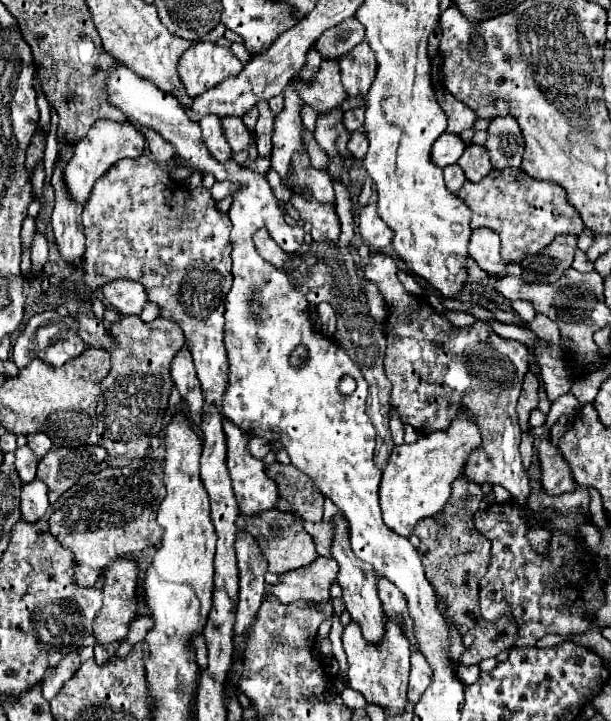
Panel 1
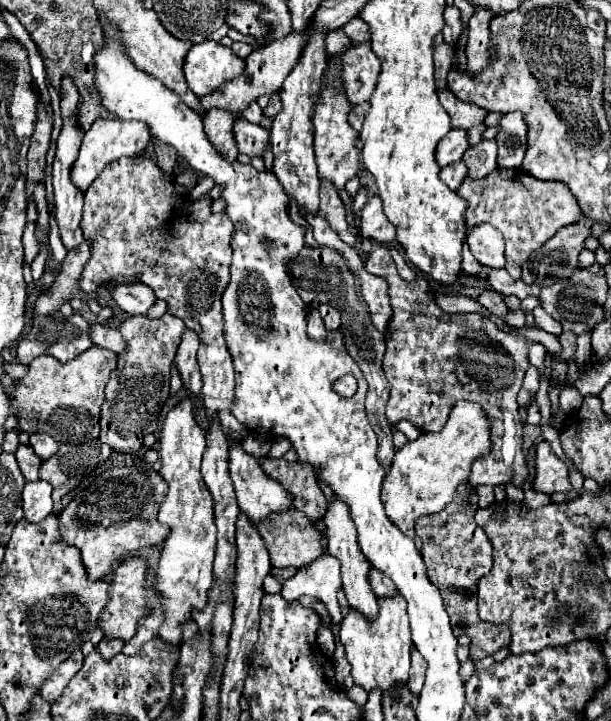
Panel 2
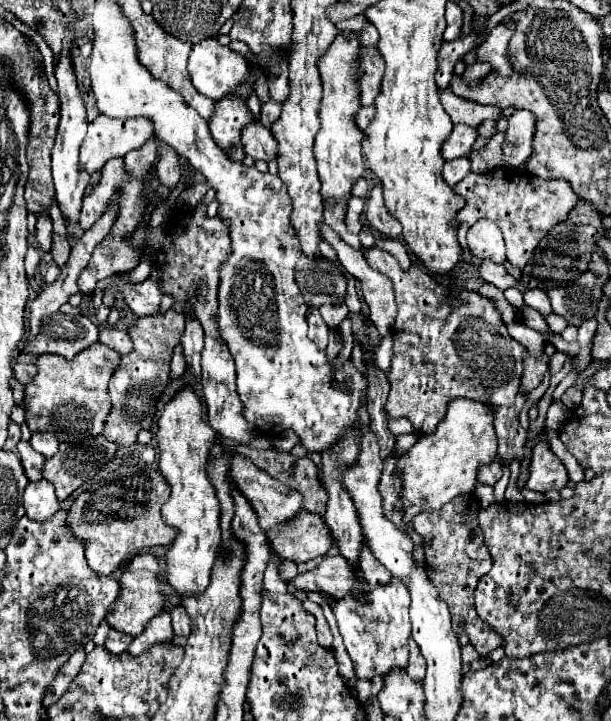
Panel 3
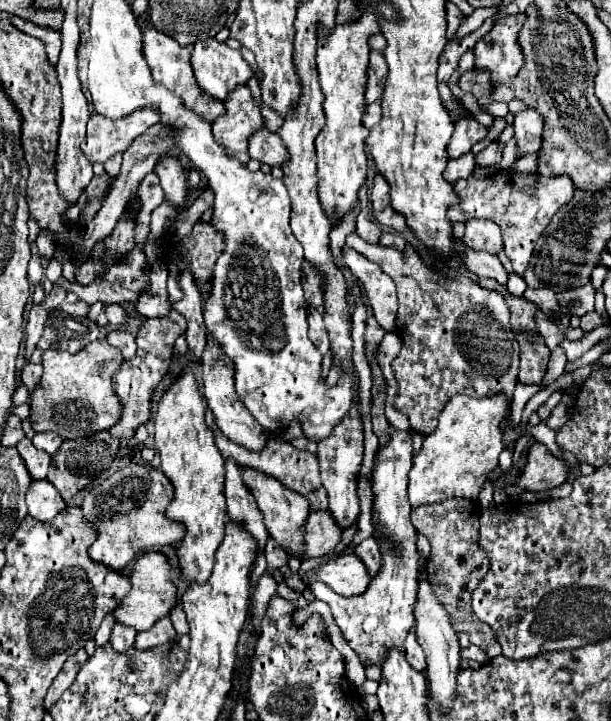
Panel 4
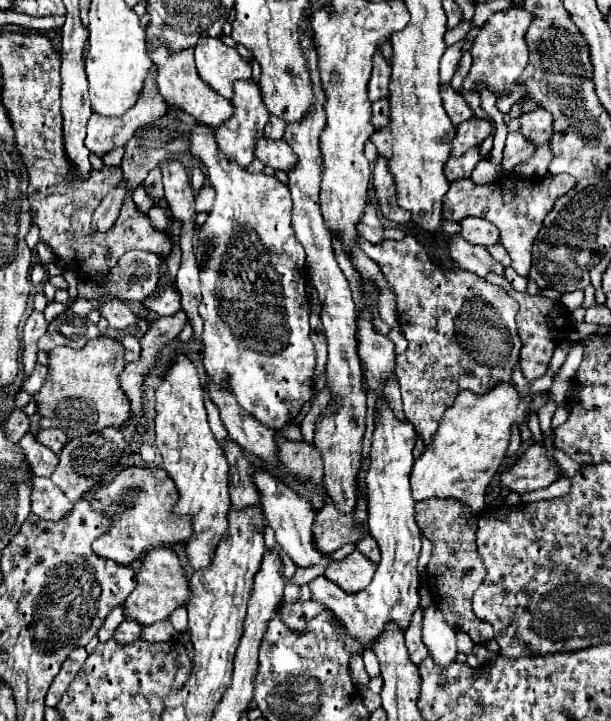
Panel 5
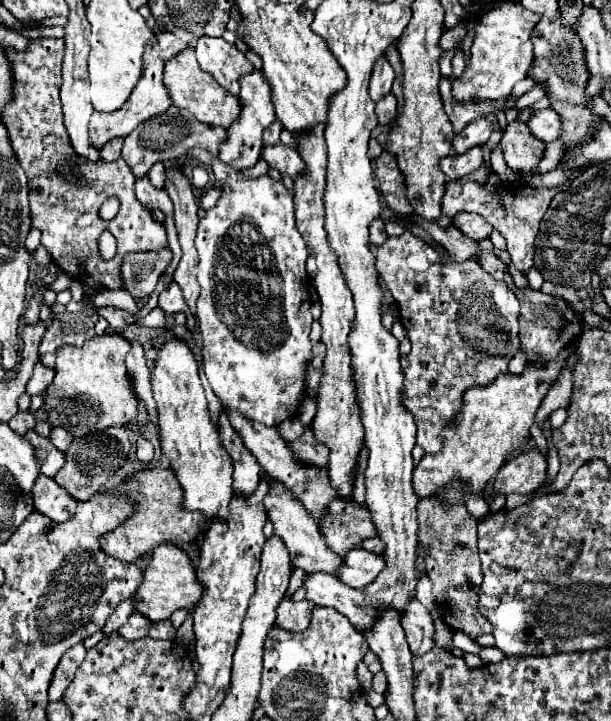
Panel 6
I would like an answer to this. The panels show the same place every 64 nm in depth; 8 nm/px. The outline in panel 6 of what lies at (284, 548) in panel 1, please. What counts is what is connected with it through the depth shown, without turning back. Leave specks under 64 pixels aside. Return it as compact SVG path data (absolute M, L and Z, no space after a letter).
M336 498L328 506L328 516L324 516L320 530L328 536L328 544L340 554L348 554L366 538L378 534L368 506L358 504L354 498Z

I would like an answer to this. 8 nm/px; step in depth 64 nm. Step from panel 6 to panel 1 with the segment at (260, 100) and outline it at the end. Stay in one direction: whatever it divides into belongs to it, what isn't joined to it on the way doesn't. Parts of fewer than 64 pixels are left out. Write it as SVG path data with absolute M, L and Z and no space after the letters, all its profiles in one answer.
M208 114L200 120L200 126L202 126L202 138L204 138L208 150L212 152L212 156L216 156L216 160L220 160L220 162L232 160L232 148L224 136L222 118L216 114Z

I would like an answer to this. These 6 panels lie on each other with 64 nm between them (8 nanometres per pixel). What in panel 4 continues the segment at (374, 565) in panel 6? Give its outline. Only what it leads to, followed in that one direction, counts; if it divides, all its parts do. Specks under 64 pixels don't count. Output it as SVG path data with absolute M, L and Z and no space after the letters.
M344 554L338 560L328 562L308 580L308 586L316 580L328 584L334 592L340 592L342 596L360 594L370 584L368 568L356 554Z

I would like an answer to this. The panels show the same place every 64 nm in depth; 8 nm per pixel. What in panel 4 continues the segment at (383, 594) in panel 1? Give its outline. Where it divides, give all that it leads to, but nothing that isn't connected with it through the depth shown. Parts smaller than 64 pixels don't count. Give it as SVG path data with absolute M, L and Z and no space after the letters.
M372 536L366 538L366 540L362 540L362 542L354 548L354 554L360 556L360 560L368 566L370 576L376 576L376 572L380 570L380 550L378 550L376 540L374 540Z

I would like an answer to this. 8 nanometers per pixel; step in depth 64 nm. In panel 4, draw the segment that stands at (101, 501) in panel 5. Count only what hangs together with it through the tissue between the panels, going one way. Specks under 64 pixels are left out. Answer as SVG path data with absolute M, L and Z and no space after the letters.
M144 464L126 466L108 476L102 484L84 490L82 508L90 520L98 524L98 538L90 546L92 560L122 570L126 564L138 558L142 550L162 544L178 544L186 536L186 530L184 524L178 524L166 516L166 508L172 500L172 482L160 468Z

